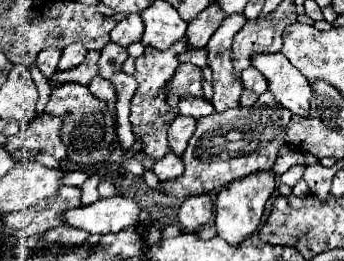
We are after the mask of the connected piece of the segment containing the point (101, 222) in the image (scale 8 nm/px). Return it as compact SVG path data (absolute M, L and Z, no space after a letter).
M109 197L99 199L93 205L69 209L63 213L65 223L85 229L89 233L119 233L121 229L127 229L139 221L143 205L137 199L131 197Z

